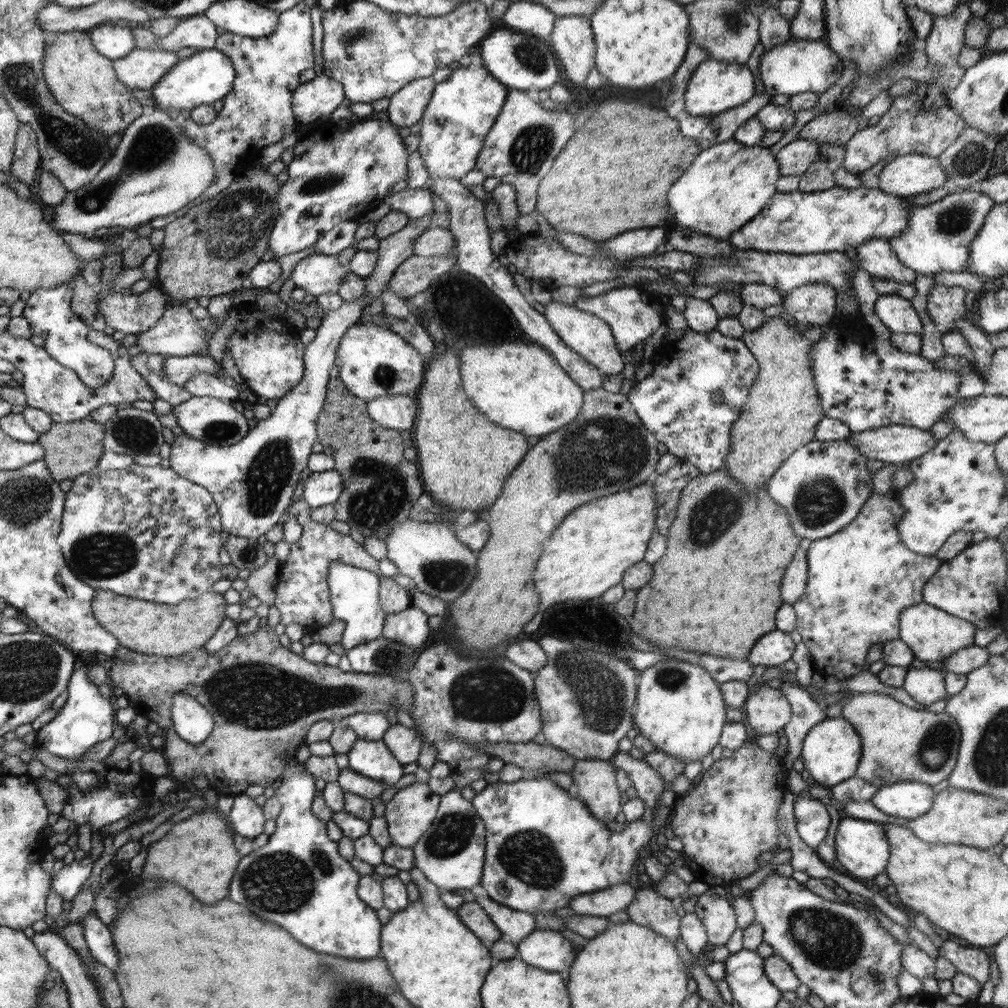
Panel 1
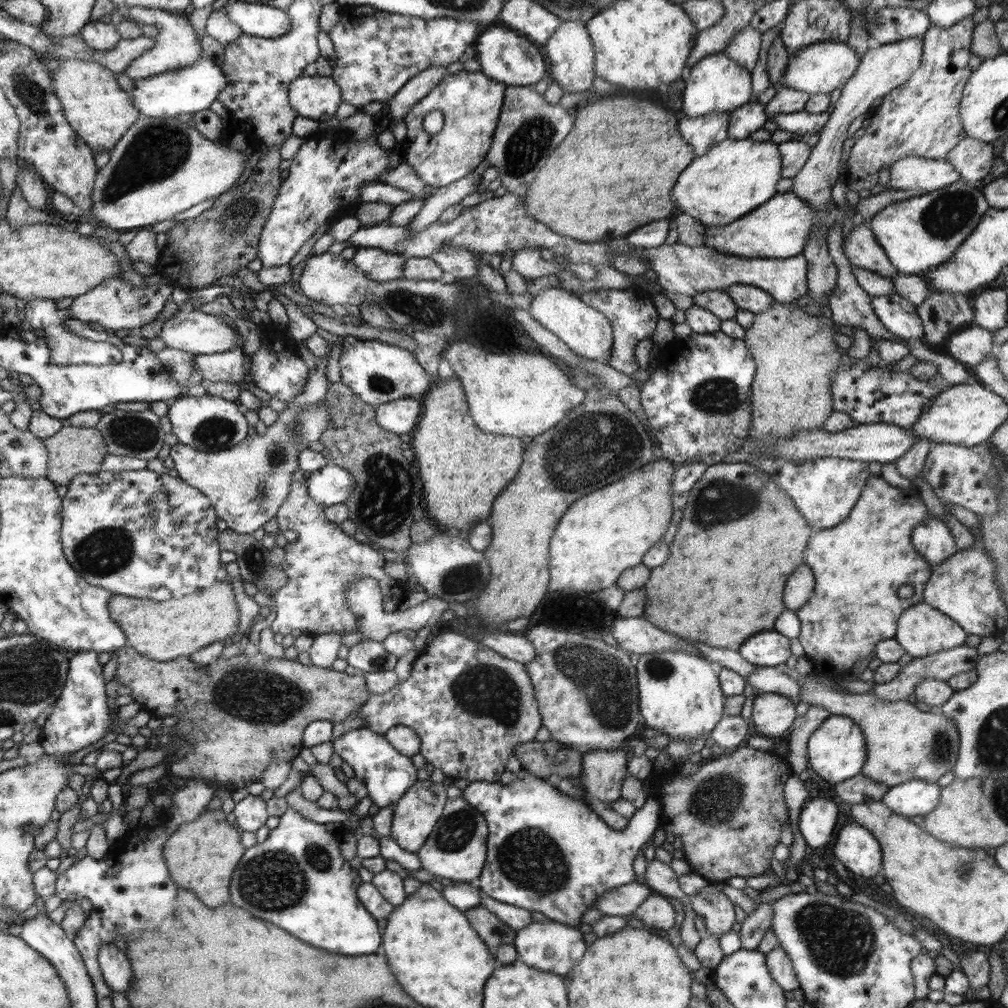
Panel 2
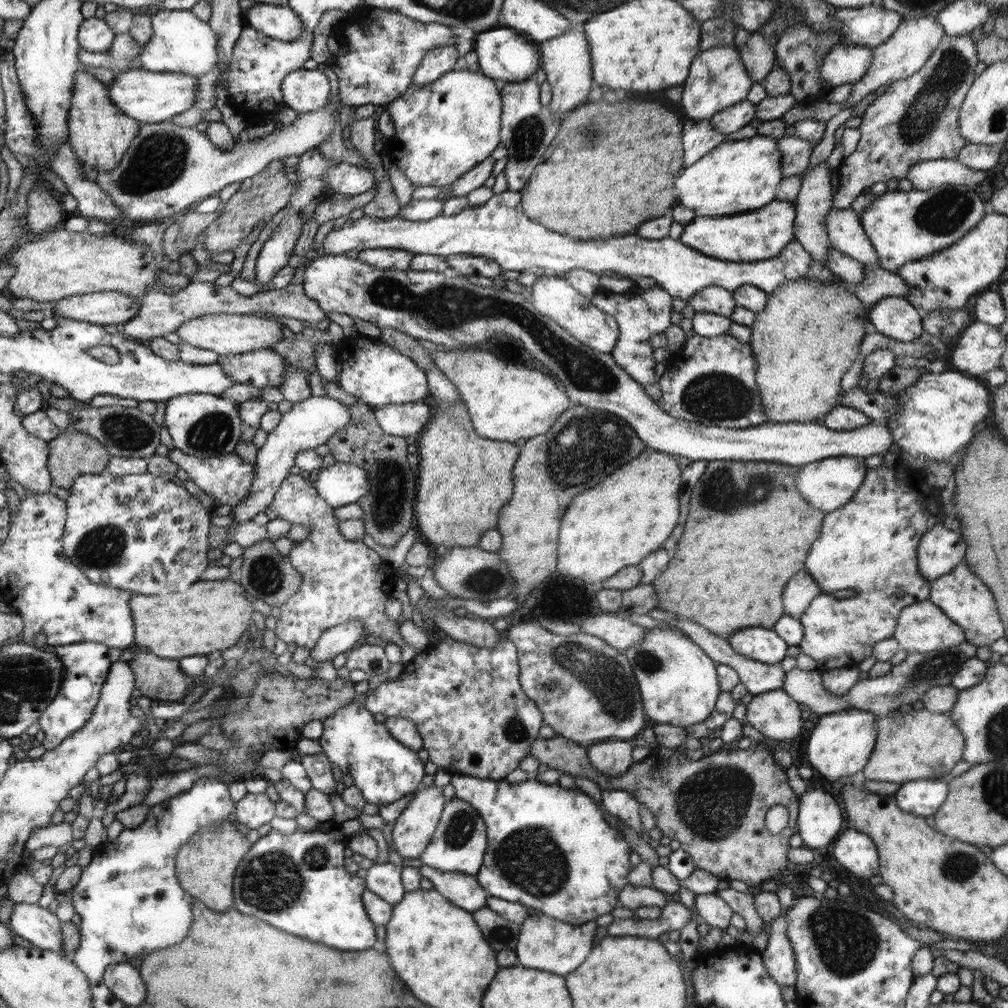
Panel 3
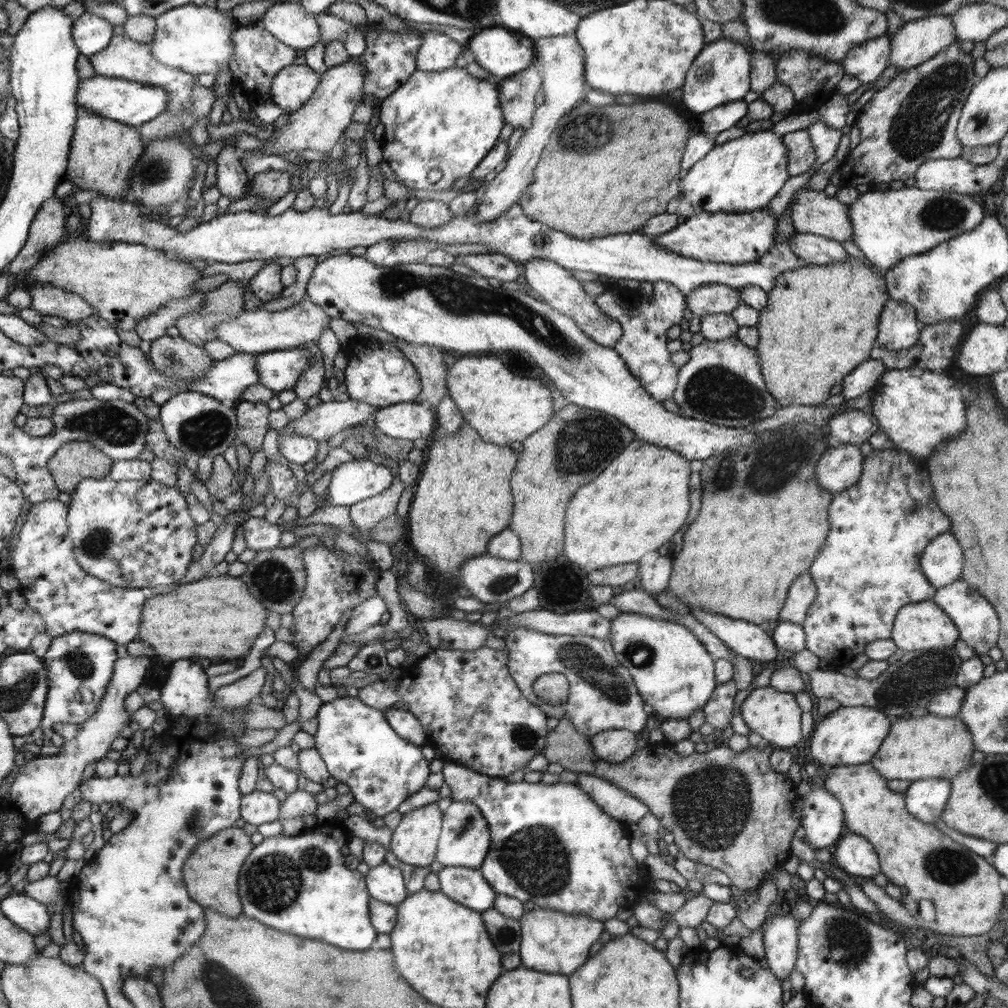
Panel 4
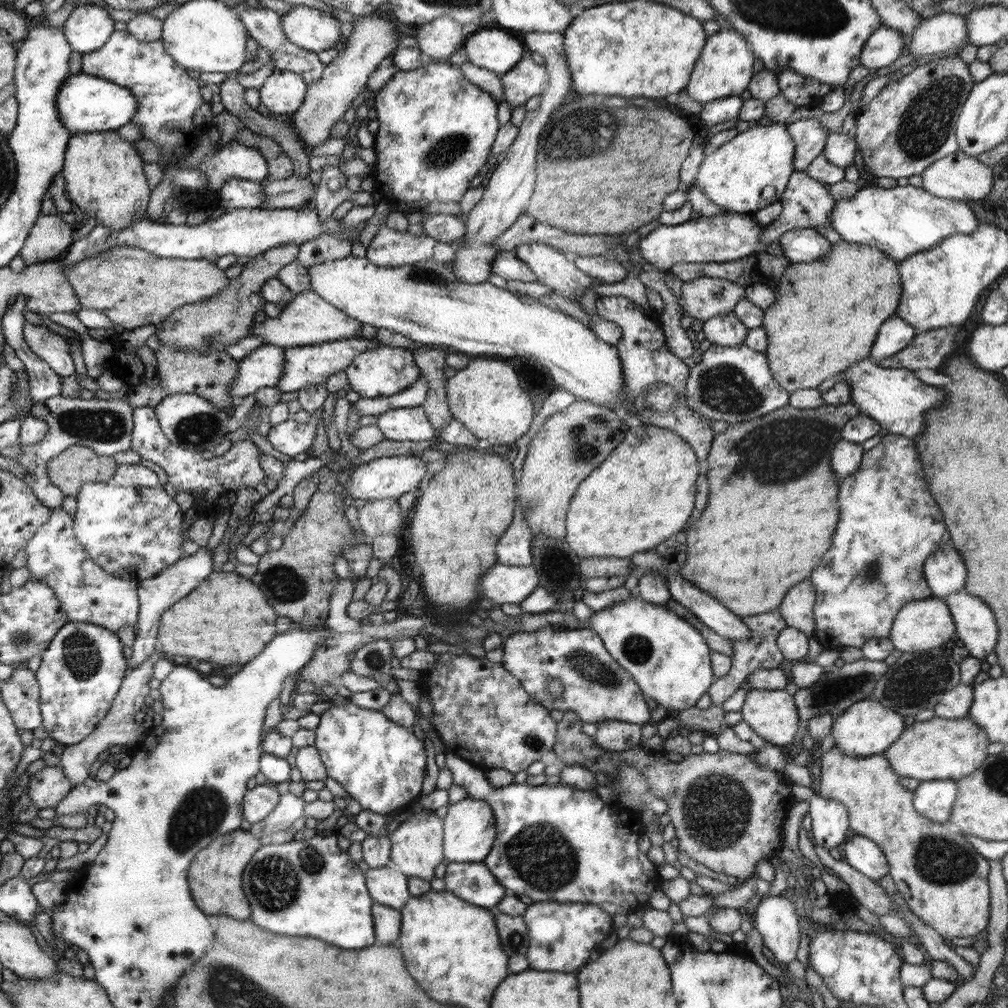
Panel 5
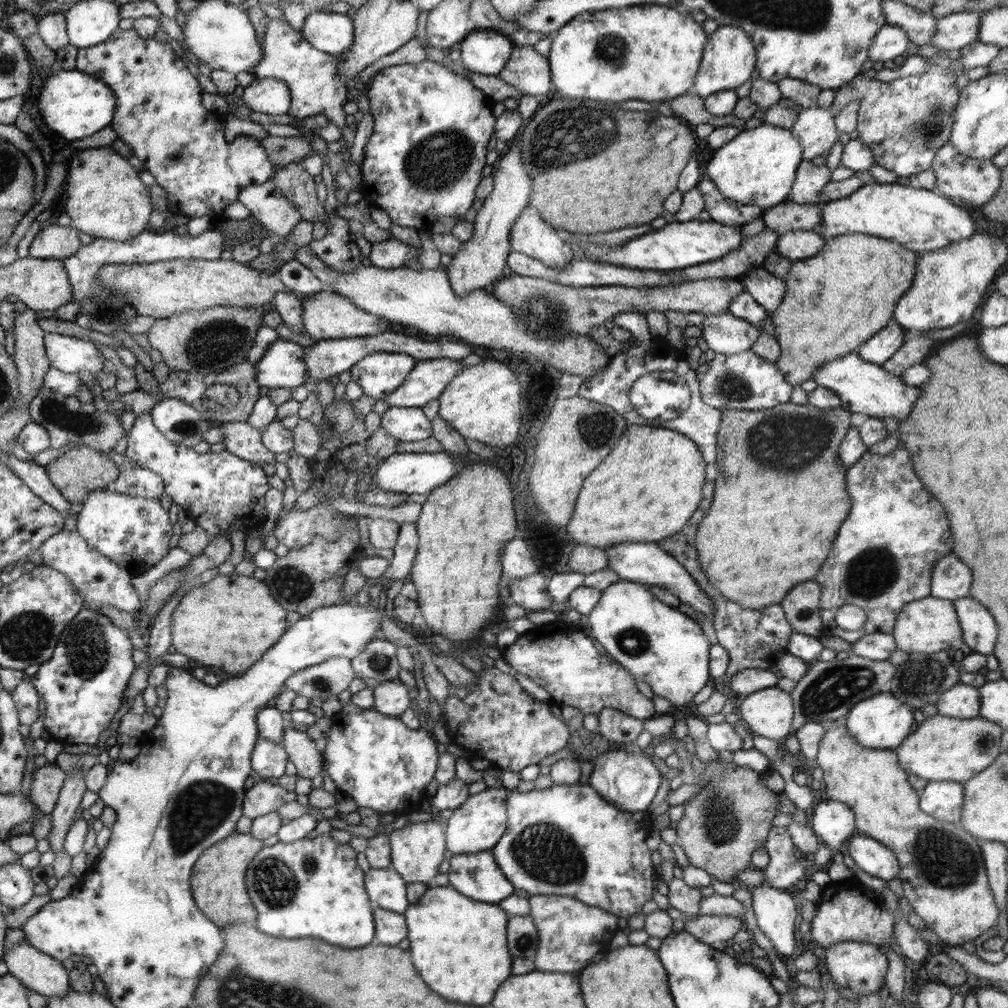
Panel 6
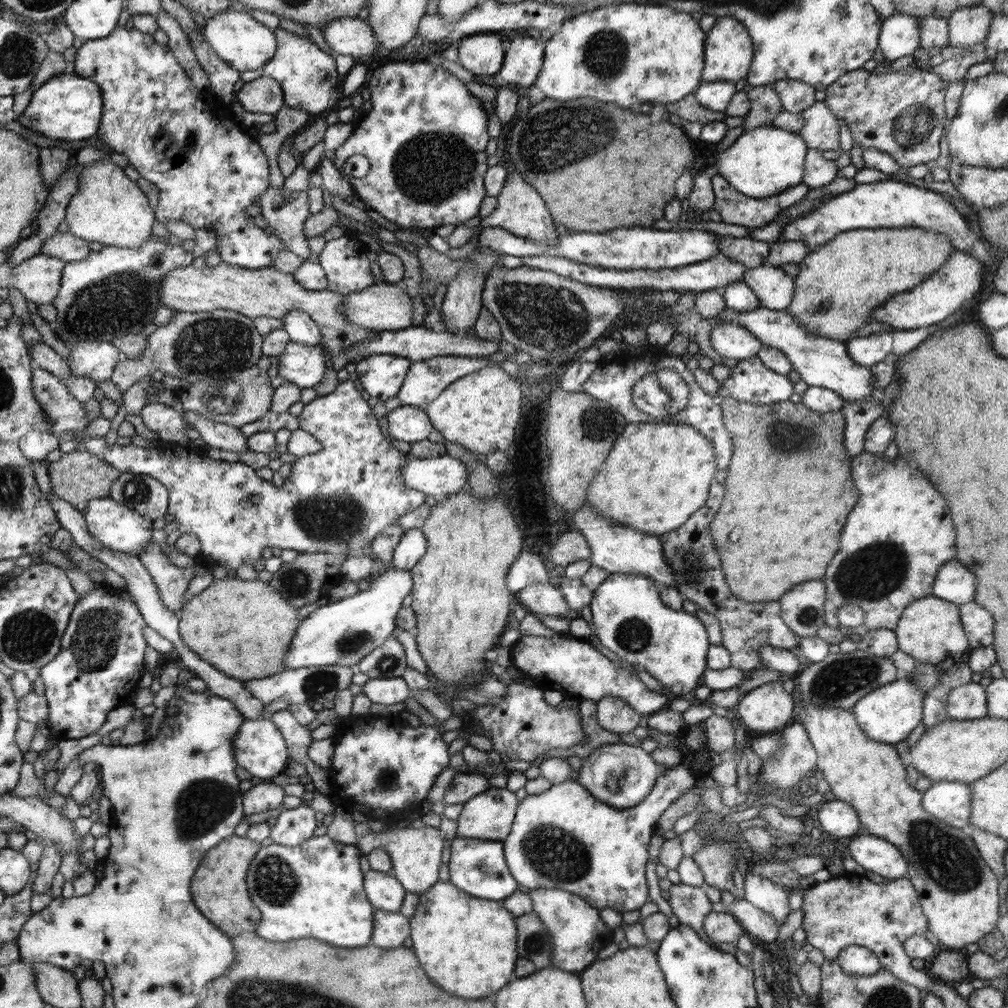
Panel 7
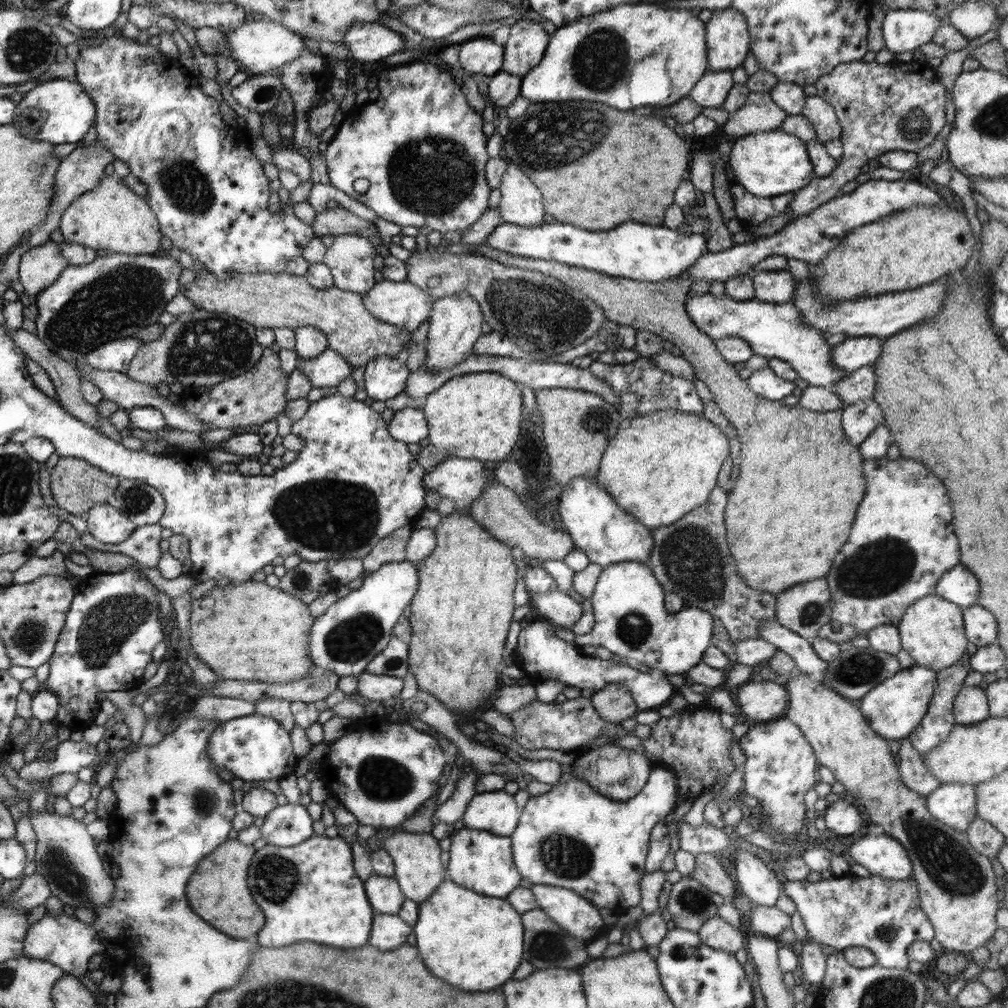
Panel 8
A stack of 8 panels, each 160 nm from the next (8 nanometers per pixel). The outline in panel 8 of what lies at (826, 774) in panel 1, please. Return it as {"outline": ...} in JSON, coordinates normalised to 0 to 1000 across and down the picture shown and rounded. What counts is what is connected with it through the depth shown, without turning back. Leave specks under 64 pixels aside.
{"outline":[[[908,659],[906,662],[893,664],[887,671],[860,687],[854,693],[853,706],[871,730],[880,735],[895,734],[901,732],[918,712],[928,683],[930,683],[930,666]]]}

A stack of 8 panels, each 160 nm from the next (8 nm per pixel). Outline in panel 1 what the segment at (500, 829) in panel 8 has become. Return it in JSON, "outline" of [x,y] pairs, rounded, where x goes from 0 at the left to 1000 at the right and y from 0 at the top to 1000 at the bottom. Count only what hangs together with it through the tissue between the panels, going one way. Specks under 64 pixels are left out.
{"outline":[[[449,782],[438,790],[433,813],[409,843],[412,860],[418,863],[438,883],[467,882],[477,877],[481,854],[480,814],[472,808],[469,796],[458,791],[456,784]]]}

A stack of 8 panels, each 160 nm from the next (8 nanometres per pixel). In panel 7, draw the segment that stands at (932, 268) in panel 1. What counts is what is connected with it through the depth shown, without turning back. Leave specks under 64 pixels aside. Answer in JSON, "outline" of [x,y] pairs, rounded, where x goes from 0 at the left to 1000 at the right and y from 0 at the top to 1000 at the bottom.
{"outline":[[[884,176],[878,180],[850,183],[847,188],[825,194],[801,211],[790,214],[776,228],[772,239],[798,240],[806,250],[837,230],[851,227],[895,226],[895,224],[905,224],[919,230],[935,232],[950,249],[961,250],[970,240],[958,216],[938,196],[936,196],[934,191],[926,188],[924,185],[914,187]]]}

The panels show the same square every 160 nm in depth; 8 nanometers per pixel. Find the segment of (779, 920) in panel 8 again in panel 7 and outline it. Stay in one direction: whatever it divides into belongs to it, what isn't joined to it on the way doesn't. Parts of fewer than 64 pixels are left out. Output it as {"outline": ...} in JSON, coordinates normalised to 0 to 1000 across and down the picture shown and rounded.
{"outline":[[[729,893],[723,900],[718,900],[716,894],[713,894],[707,897],[707,903],[729,909],[740,927],[755,935],[768,935],[772,929],[771,913],[741,893]]]}

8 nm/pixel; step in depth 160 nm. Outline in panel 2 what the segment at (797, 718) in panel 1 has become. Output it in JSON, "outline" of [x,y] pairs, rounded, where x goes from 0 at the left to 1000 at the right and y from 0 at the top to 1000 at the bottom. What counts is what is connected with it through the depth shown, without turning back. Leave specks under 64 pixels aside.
{"outline":[[[750,662],[739,674],[752,688],[775,688],[795,701],[793,677],[776,667],[773,662]]]}

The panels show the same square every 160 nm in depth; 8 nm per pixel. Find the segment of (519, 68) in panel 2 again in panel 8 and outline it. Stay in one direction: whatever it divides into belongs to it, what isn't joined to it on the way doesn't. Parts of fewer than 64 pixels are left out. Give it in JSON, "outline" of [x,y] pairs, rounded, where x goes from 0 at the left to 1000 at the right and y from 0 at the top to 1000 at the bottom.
{"outline":[[[472,36],[466,39],[466,42],[456,44],[455,61],[463,74],[467,76],[490,75],[500,67],[500,54],[500,46],[490,43],[485,36]]]}

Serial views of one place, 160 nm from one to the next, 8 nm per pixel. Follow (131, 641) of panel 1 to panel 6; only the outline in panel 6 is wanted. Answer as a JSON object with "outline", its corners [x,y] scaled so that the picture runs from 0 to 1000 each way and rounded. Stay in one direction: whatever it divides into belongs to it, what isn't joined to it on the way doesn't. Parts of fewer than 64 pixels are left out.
{"outline":[[[216,569],[204,578],[196,578],[185,588],[173,604],[170,617],[171,639],[175,647],[204,659],[204,662],[216,661],[229,670],[238,670],[256,657],[284,627],[284,604],[274,593],[267,581],[252,572]]]}

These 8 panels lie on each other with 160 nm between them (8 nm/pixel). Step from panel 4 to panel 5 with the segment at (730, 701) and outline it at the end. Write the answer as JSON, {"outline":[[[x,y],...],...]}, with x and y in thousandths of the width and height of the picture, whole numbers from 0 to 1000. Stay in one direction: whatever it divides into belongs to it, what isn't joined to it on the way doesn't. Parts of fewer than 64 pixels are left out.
{"outline":[[[760,606],[756,609],[735,612],[736,617],[744,624],[741,634],[725,636],[726,651],[724,665],[716,672],[710,673],[708,679],[702,684],[702,688],[708,700],[717,698],[735,682],[739,681],[741,673],[752,664],[772,664],[778,657],[778,650],[771,640],[772,630],[781,622],[780,616],[776,613],[774,606]]]}

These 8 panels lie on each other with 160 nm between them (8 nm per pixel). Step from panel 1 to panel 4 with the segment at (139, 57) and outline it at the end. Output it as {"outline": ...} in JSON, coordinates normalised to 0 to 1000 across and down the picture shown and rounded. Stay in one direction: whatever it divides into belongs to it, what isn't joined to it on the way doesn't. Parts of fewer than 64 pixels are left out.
{"outline":[[[187,3],[166,10],[154,17],[155,32],[149,46],[154,58],[165,65],[185,70],[187,73],[213,73],[227,67],[233,58],[232,26],[215,7]]]}

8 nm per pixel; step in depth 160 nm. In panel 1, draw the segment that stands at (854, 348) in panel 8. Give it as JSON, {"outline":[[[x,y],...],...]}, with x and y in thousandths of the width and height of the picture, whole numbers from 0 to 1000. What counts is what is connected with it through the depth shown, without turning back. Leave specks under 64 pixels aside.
{"outline":[[[873,293],[867,302],[869,313],[885,330],[915,331],[915,317],[904,299],[890,293]]]}

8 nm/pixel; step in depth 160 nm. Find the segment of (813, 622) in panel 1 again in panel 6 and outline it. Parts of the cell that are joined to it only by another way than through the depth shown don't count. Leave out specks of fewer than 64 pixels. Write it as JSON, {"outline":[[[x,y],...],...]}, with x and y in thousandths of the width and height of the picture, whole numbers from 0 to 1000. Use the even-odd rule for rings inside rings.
{"outline":[[[894,440],[879,451],[859,447],[851,458],[840,464],[839,480],[845,494],[845,506],[833,522],[825,548],[815,560],[815,565],[812,565],[809,576],[815,584],[813,604],[817,627],[846,638],[860,629],[884,630],[891,608],[899,599],[924,591],[926,562],[944,548],[944,532],[935,500],[909,474],[903,449]],[[837,600],[852,601],[859,608],[858,620],[853,625],[837,625],[829,619],[829,606]]]}

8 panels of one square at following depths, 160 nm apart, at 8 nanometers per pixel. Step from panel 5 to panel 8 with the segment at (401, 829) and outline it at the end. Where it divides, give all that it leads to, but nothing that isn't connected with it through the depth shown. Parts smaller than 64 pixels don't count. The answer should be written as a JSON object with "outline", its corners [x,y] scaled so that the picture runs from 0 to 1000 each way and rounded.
{"outline":[[[392,822],[391,827],[381,831],[378,835],[375,832],[367,831],[361,838],[368,844],[382,843],[390,851],[392,857],[391,871],[397,876],[402,891],[418,896],[424,893],[442,873],[442,861],[437,853],[437,839],[435,833],[426,827],[415,827]]]}

